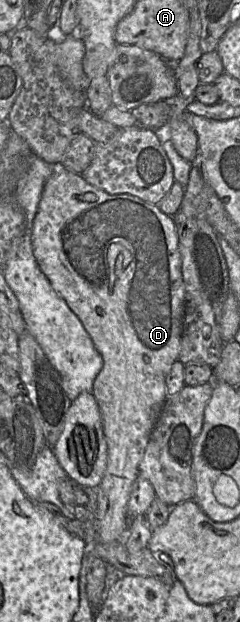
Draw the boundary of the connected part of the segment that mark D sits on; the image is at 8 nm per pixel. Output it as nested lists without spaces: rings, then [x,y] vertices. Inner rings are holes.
[[[54,166],[53,172],[45,182],[42,190],[37,212],[33,220],[31,241],[33,255],[40,270],[50,282],[52,288],[79,318],[103,359],[103,367],[94,380],[92,392],[100,409],[103,434],[108,448],[105,474],[100,484],[93,488],[96,489],[97,493],[96,531],[98,532],[99,541],[104,543],[124,541],[128,531],[127,503],[130,491],[139,474],[139,464],[145,453],[151,432],[167,398],[166,377],[172,364],[178,360],[181,349],[183,319],[185,315],[185,284],[182,276],[182,260],[176,225],[173,217],[163,213],[157,205],[153,205],[131,194],[109,194],[89,184],[81,174],[74,173],[62,166]]]

